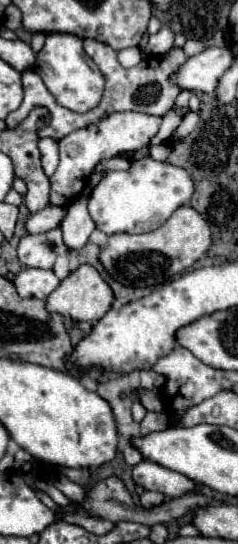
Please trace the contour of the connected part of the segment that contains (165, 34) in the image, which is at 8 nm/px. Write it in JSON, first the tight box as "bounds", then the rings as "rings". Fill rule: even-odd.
{"bounds":[145,25,175,55],"rings":[[[163,25],[155,35],[149,37],[145,53],[149,55],[149,51],[151,51],[151,55],[163,55],[173,47],[173,39],[175,39],[175,33],[171,31],[171,27]]]}

